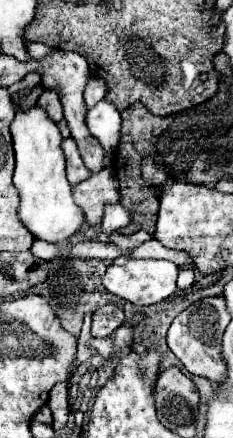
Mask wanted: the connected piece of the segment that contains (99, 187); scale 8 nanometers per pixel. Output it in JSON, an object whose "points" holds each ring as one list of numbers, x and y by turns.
{"points":[[102,169,100,173,92,173,88,179,74,185,72,191,74,191,74,201,82,207,88,225,98,225,102,221,102,209,104,209,106,201,118,201,120,199,118,181,116,181,116,175,112,175,112,169]]}

